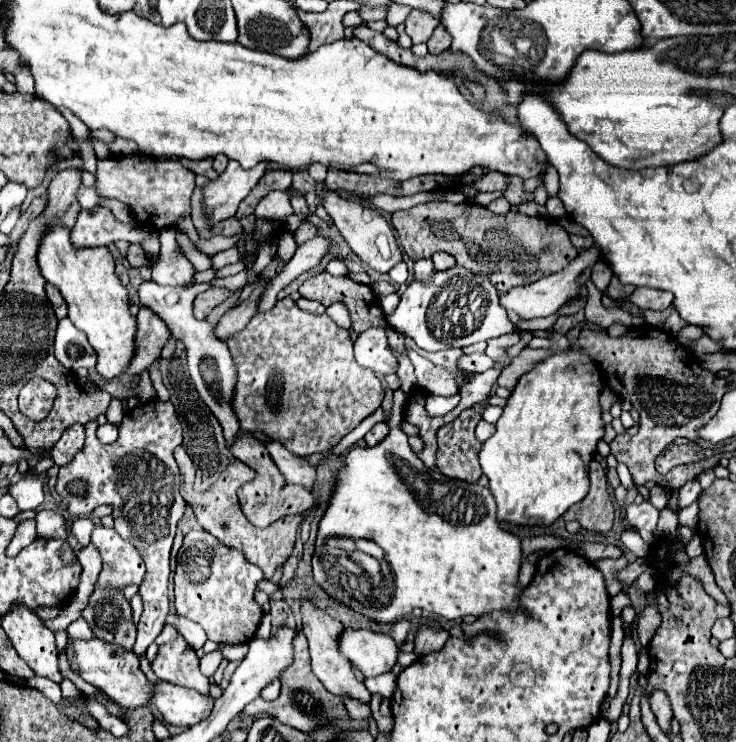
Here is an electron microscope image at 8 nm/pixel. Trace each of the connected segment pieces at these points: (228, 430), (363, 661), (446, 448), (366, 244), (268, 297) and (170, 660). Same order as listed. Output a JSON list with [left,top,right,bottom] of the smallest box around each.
[[138,282,240,450],[340,628,398,678],[436,410,482,482],[318,182,402,274],[260,236,330,312],[152,634,208,694]]

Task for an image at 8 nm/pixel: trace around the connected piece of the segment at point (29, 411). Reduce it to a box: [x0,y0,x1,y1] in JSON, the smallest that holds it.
[18,378,56,420]

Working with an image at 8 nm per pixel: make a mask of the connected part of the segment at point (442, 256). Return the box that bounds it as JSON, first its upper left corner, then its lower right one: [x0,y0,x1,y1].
[432,252,456,270]

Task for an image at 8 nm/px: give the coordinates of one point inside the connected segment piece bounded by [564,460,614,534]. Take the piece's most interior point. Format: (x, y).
(595, 511)

